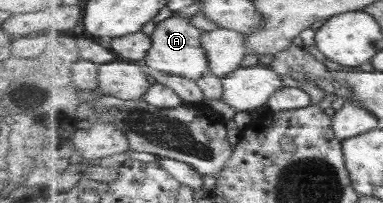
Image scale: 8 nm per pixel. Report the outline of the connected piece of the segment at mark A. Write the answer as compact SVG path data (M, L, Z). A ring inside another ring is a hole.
M170 16L156 25L151 33L152 47L142 60L145 65L168 75L179 75L188 79L199 80L211 73L207 50L203 47L204 31L188 22L189 18Z

